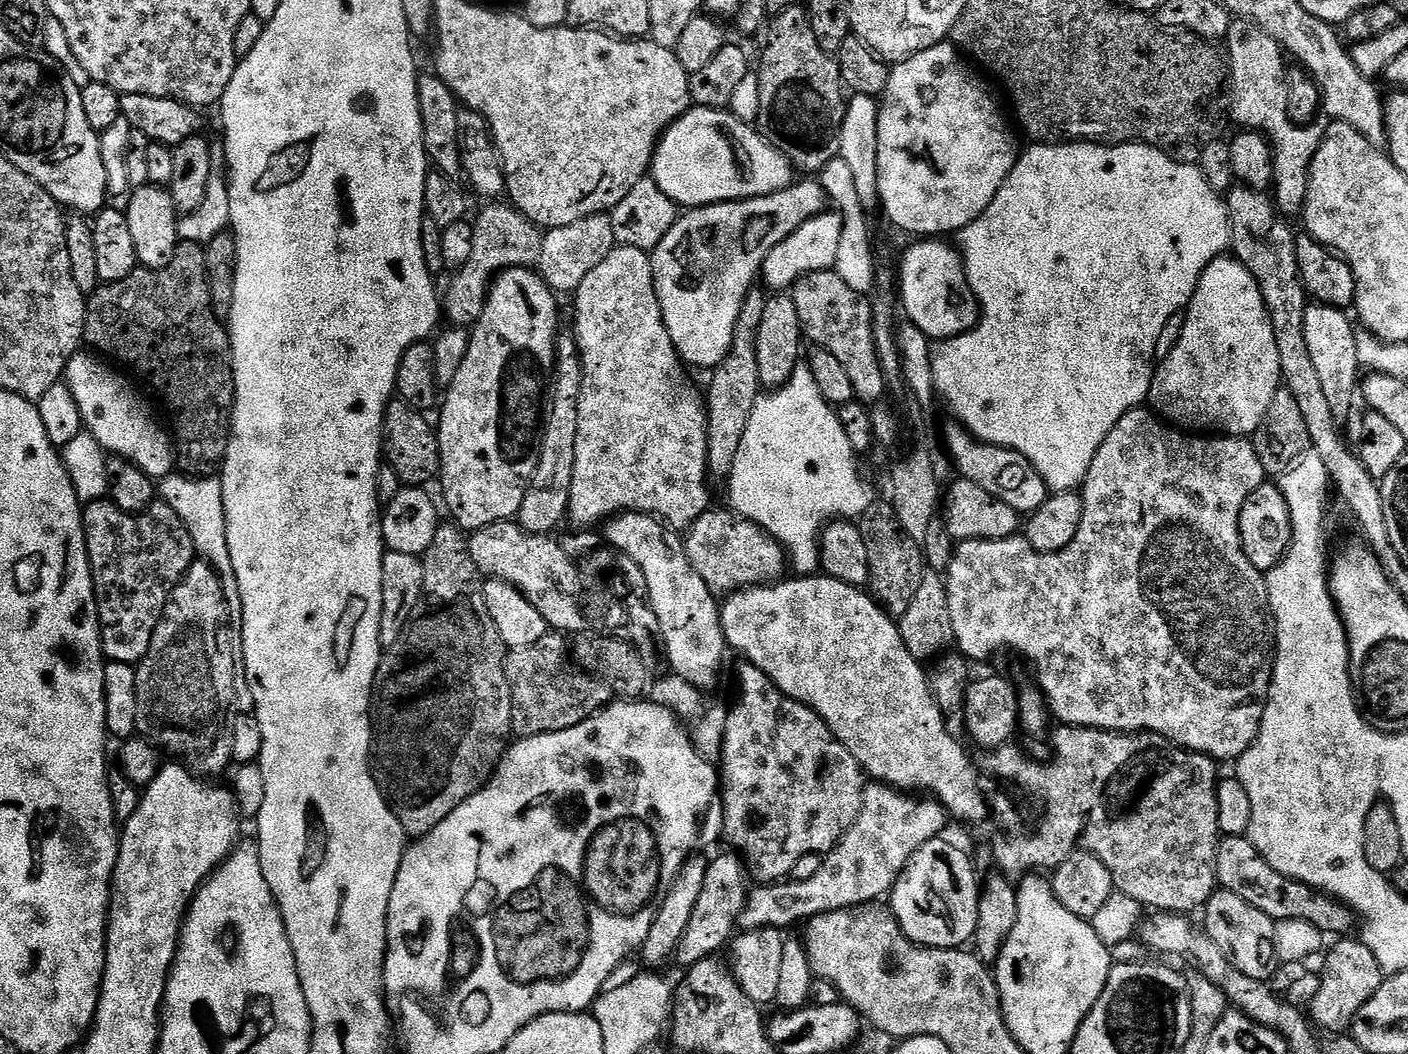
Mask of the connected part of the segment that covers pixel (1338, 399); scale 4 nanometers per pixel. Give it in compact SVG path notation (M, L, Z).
M1319 302L1309 303L1306 310L1306 346L1310 350L1310 358L1314 361L1322 390L1338 418L1344 418L1344 415L1351 410L1352 403L1358 400L1358 389L1362 384L1362 366L1358 362L1358 342L1356 341L1357 329L1352 328L1348 315L1349 313L1343 308L1331 308L1329 304Z

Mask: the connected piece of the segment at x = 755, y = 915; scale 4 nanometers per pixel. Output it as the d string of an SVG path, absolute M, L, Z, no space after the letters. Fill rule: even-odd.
M872 782L862 794L862 810L858 818L846 830L846 834L837 842L836 847L821 859L818 871L805 880L789 879L787 882L760 882L749 891L744 899L740 923L740 932L753 932L759 928L779 928L788 930L791 924L797 926L813 920L818 914L826 914L843 908L857 908L859 904L871 904L879 901L879 896L887 897L891 893L902 870L910 862L912 855L926 842L937 839L944 828L946 816L931 799L917 798L902 792L899 788L890 788L886 784Z

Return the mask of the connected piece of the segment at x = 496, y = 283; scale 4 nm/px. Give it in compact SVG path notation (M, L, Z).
M506 268L495 280L492 281L488 290L488 301L471 329L470 350L462 362L458 374L454 374L454 382L447 385L448 397L443 397L440 412L440 424L438 420L438 435L440 438L440 475L438 484L444 487L444 500L452 511L451 519L461 529L475 530L485 528L499 520L512 520L519 513L522 506L522 498L528 489L528 478L536 468L536 457L540 446L540 430L542 427L542 404L546 396L546 385L552 375L552 367L556 361L556 338L561 331L560 312L556 309L557 293L543 280L539 271L532 268Z

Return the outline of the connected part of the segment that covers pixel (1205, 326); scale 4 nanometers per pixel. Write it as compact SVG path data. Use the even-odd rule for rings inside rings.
M1225 254L1218 256L1214 262L1210 262L1206 266L1206 270L1194 290L1192 301L1188 303L1188 307L1184 312L1182 334L1178 338L1174 350L1170 350L1167 358L1155 365L1152 374L1152 389L1148 392L1151 411L1155 412L1157 416L1163 418L1165 421L1171 422L1173 425L1179 426L1184 430L1203 430L1208 434L1223 434L1226 436L1243 436L1248 438L1255 434L1262 426L1262 422L1266 418L1266 410L1270 410L1270 402L1274 402L1274 394L1281 386L1278 346L1274 346L1274 326L1268 317L1266 302L1262 298L1262 290L1258 286L1256 279L1250 274L1250 270L1246 270L1246 266L1241 260L1236 259L1235 255Z

